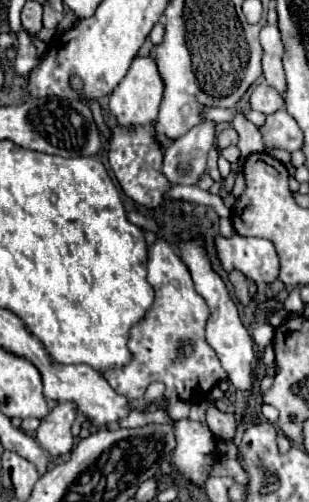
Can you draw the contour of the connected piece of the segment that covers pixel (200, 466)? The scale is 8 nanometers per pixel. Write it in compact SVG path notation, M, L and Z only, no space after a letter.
M181 419L175 423L177 447L173 451L173 465L189 481L203 485L209 469L215 463L215 435L199 421Z

